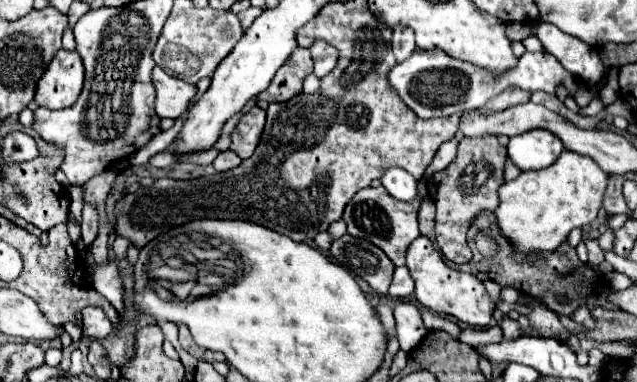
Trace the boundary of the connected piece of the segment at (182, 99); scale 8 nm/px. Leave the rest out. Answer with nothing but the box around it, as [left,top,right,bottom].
[152,66,196,118]

